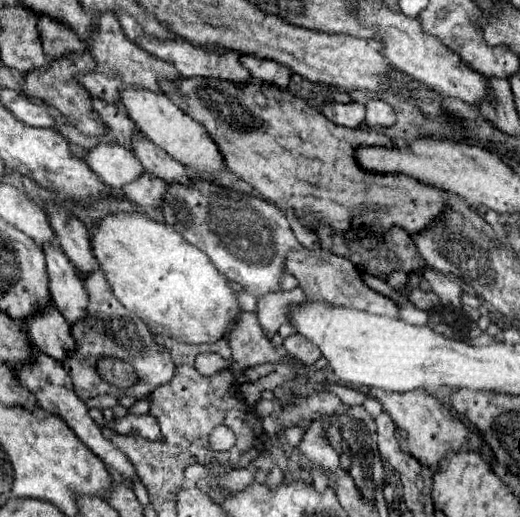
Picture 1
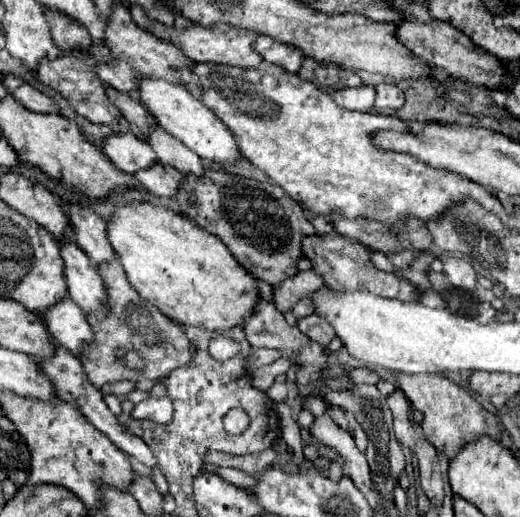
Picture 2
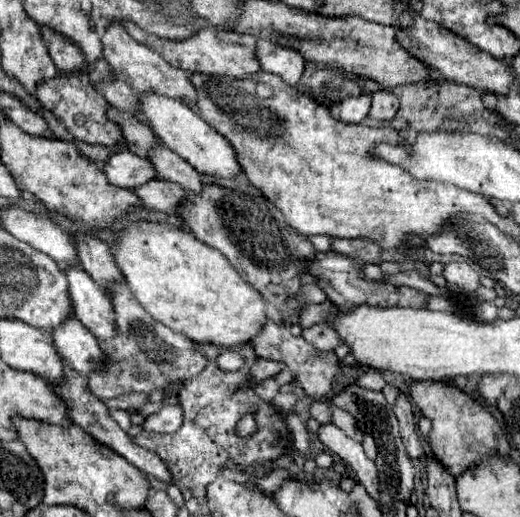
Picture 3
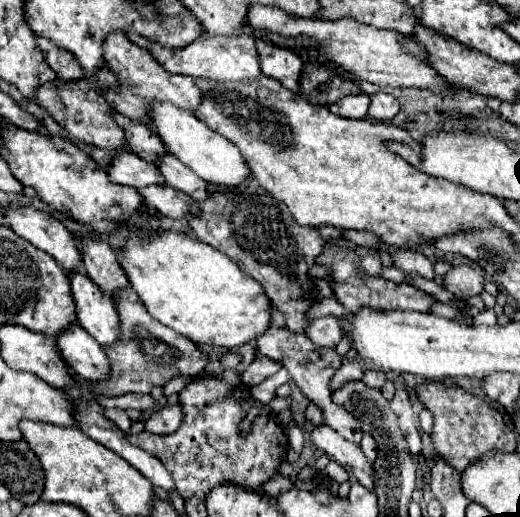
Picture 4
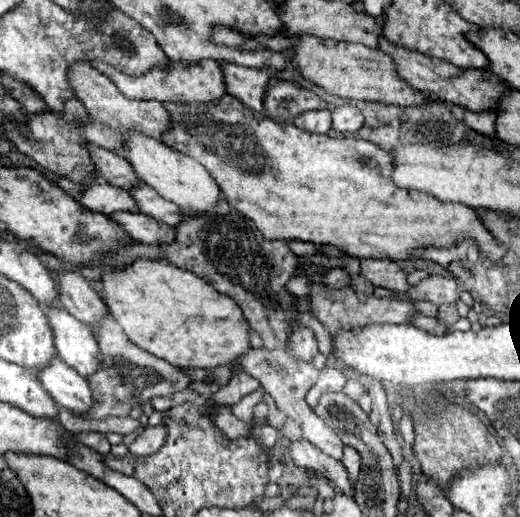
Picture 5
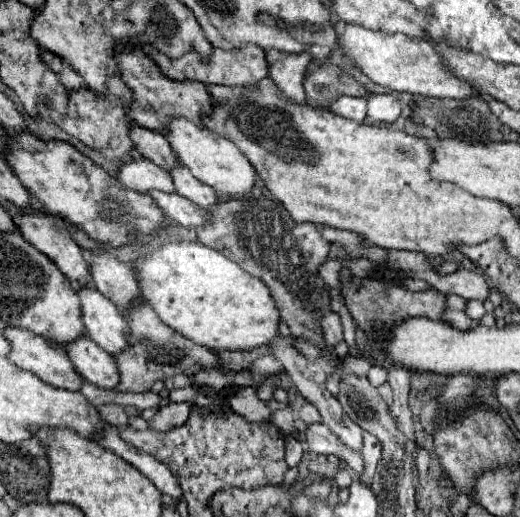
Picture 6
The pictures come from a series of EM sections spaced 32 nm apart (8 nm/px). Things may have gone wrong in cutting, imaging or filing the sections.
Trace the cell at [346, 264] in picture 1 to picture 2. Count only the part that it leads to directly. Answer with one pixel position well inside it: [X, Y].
[345, 264]

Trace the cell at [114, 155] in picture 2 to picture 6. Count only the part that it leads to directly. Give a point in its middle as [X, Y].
[141, 175]

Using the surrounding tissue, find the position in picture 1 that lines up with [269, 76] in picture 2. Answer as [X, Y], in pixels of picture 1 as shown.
[260, 93]

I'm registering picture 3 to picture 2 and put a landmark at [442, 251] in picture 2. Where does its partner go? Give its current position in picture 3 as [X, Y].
[438, 255]

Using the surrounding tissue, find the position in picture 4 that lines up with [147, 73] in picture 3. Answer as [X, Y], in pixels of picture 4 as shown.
[147, 76]

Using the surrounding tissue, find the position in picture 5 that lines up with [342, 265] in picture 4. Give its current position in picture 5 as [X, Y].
[314, 279]

